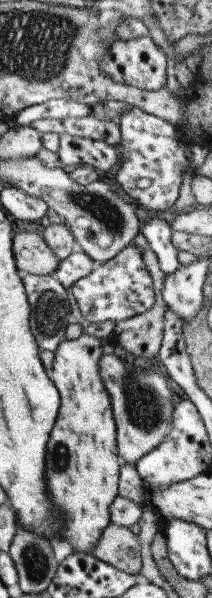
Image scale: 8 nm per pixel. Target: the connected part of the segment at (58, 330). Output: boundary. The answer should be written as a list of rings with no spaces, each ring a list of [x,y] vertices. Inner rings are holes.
[[[53,274],[25,276],[23,284],[31,304],[31,332],[35,332],[35,340],[41,350],[54,353],[59,343],[67,338],[66,330],[72,322],[71,294]]]

